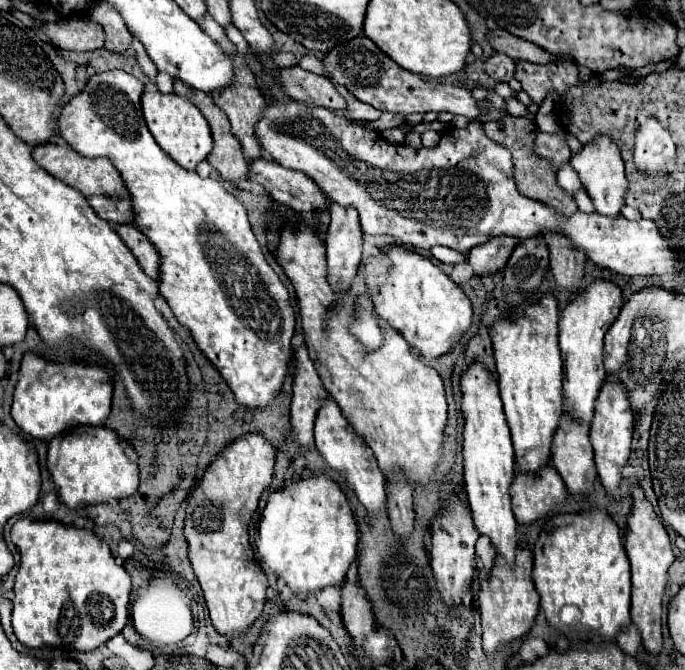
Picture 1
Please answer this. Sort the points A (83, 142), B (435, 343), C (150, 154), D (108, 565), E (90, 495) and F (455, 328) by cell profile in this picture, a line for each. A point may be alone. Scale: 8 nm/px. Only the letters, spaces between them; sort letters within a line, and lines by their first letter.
A C
B F
D
E

